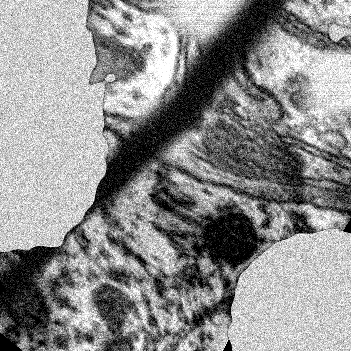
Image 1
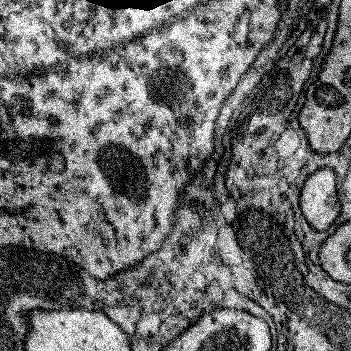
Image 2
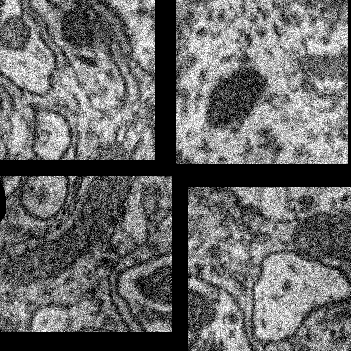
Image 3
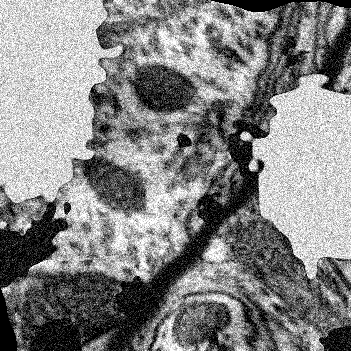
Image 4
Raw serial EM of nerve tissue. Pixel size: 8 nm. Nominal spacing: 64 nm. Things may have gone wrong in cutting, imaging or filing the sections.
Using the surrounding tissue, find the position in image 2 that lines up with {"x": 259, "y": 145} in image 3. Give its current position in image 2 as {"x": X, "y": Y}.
{"x": 106, "y": 231}

